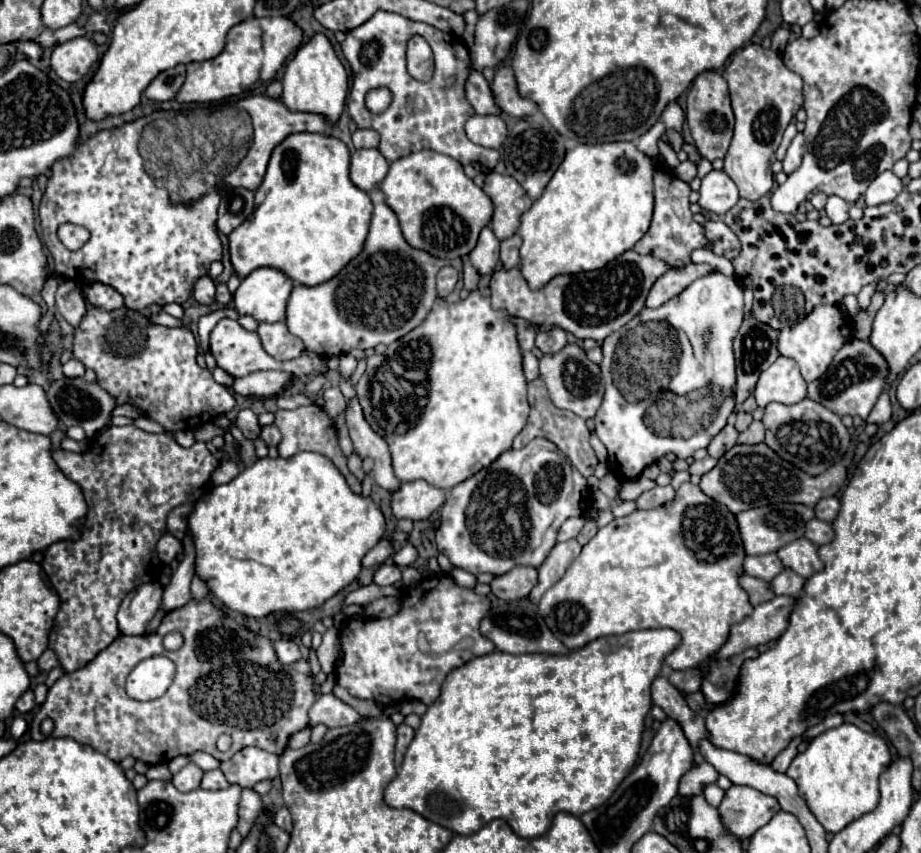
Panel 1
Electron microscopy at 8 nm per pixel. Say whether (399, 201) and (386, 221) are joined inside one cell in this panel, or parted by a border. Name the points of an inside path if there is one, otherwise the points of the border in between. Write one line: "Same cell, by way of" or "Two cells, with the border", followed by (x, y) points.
Two cells, with the border (379, 188), (384, 194), (386, 205), (396, 214), (402, 235), (408, 242), (408, 245), (414, 247), (415, 250), (426, 251), (430, 255)

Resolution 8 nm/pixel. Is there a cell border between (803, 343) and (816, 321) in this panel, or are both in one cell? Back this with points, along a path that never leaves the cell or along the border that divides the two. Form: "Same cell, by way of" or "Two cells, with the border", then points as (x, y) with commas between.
Same cell, by way of (819, 342)

